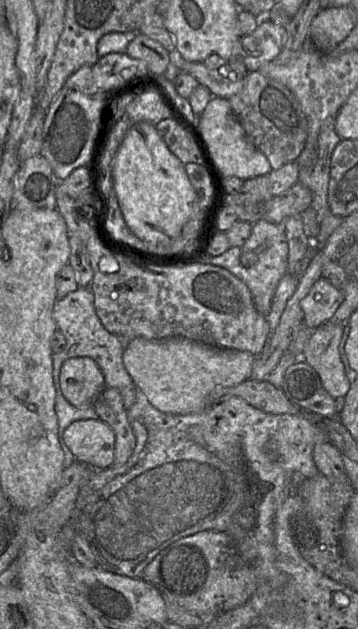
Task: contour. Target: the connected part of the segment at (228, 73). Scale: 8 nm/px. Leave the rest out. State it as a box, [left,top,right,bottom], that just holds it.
[172,54,244,99]

